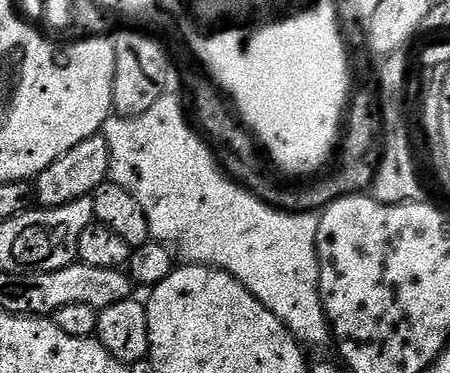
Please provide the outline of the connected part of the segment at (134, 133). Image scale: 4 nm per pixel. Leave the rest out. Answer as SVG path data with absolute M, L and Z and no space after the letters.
M167 91L159 103L154 103L138 117L110 115L105 120L103 135L111 151L110 178L119 183L119 187L127 187L127 191L139 199L147 215L152 240L172 247L182 262L211 265L232 275L255 295L255 299L259 299L259 303L263 303L263 307L267 307L267 311L271 311L271 315L275 315L275 319L288 327L291 336L302 346L330 344L329 320L325 318L319 291L317 213L282 213L226 176L217 164L212 148L191 124L186 106L185 109L181 106L173 91Z

